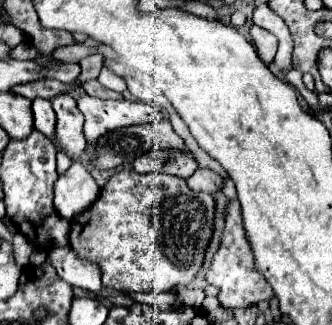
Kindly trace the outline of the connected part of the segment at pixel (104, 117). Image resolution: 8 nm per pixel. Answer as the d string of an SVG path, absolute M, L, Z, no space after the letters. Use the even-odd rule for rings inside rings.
M84 94L78 98L78 108L86 118L84 136L88 142L96 142L98 136L116 128L162 120L160 112L156 116L154 106L134 100L102 100Z

